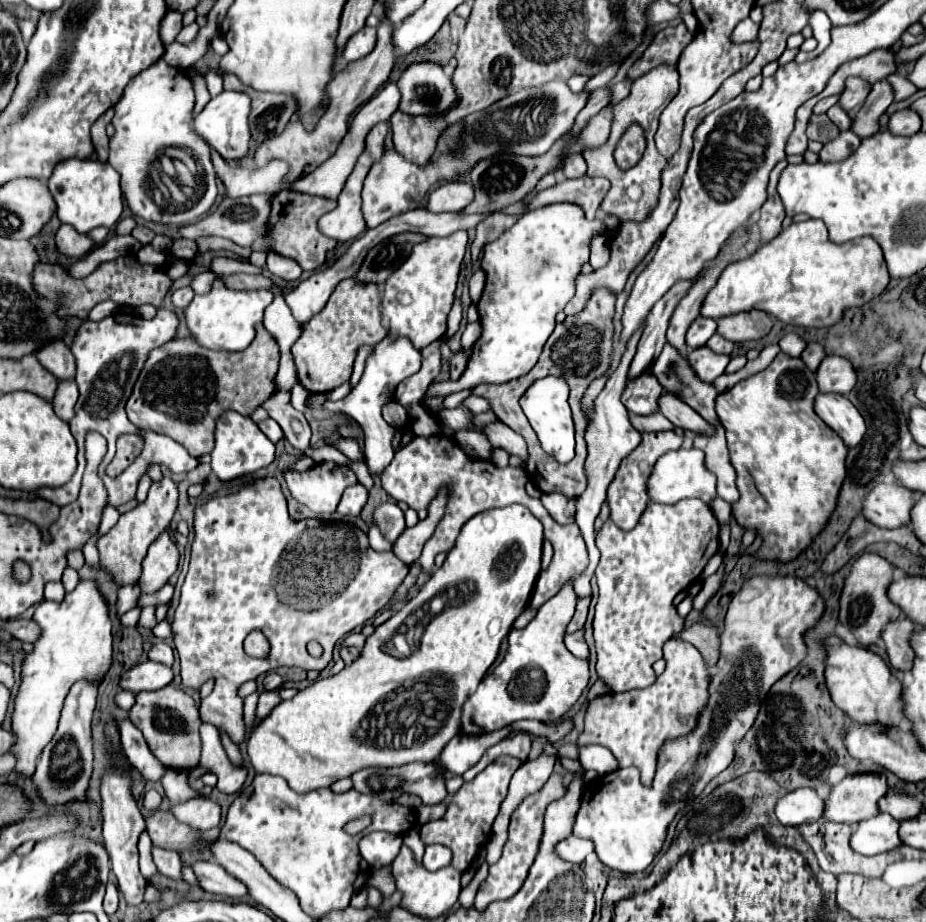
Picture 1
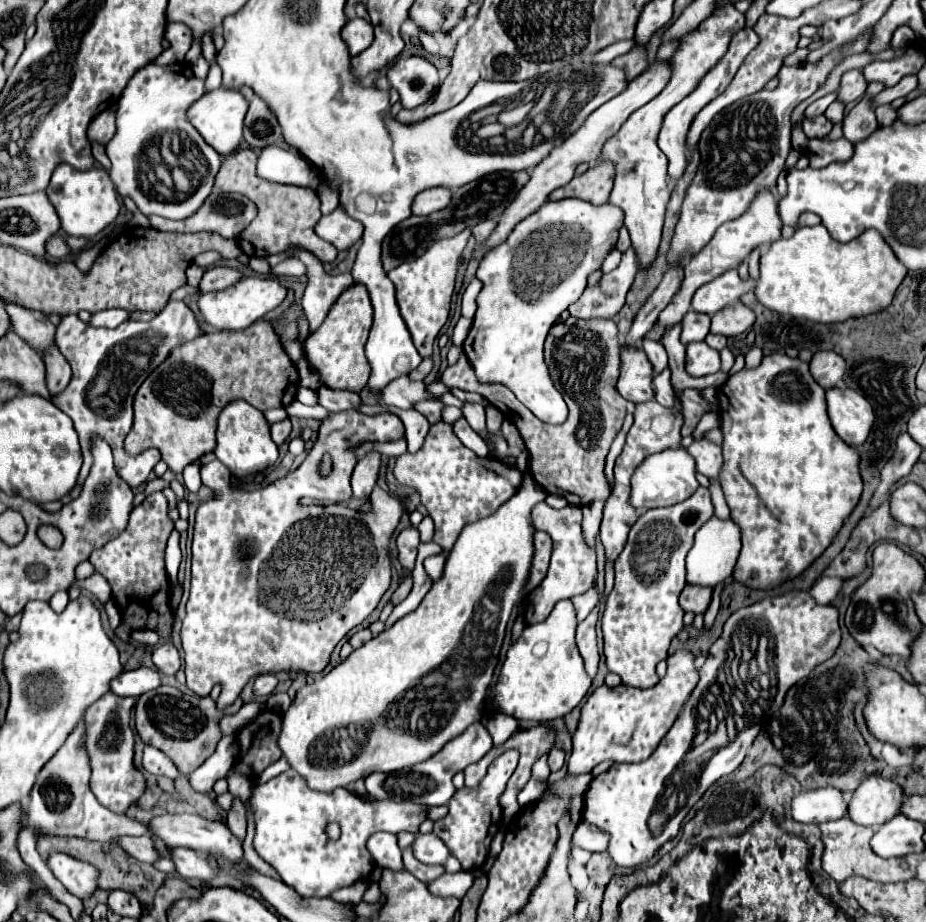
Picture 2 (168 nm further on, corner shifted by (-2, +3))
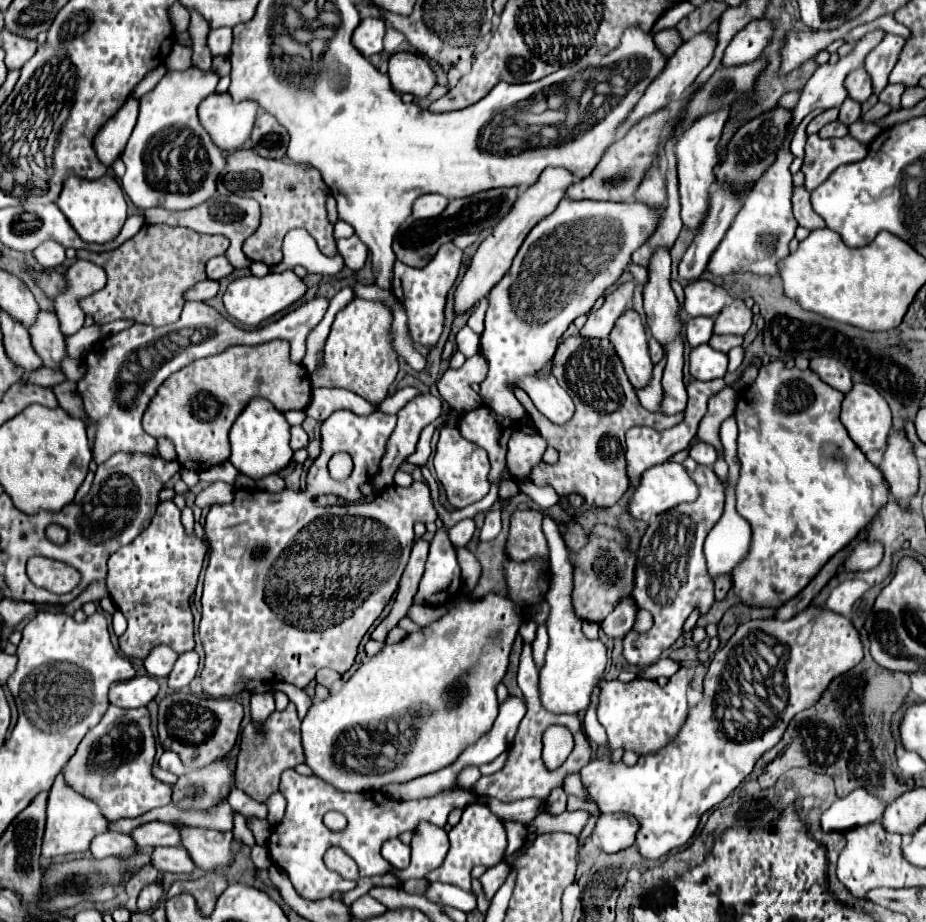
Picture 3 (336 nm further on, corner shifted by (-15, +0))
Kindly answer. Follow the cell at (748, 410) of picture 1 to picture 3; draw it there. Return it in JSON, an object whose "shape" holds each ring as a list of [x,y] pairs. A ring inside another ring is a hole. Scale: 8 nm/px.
{"shape":[[[768,362],[762,366],[756,382],[738,394],[736,420],[740,428],[740,478],[736,484],[736,512],[748,520],[752,528],[752,546],[748,558],[732,570],[732,588],[746,606],[780,608],[784,602],[792,600],[888,502],[888,488],[882,472],[852,442],[840,422],[842,398],[844,394],[822,382],[816,372],[784,368],[782,362]],[[748,416],[760,420],[758,428],[746,424]]]}

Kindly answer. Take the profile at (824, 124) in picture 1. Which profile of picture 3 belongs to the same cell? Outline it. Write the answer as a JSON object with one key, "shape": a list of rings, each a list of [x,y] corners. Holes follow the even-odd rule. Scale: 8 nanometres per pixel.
{"shape":[[[834,120],[834,122],[826,124],[818,134],[820,134],[820,138],[840,138],[840,136],[848,134],[848,126],[844,126],[840,120]]]}

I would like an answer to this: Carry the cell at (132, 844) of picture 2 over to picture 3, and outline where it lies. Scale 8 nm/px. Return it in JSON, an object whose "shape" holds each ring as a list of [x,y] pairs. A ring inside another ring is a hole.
{"shape":[[[120,832],[98,834],[90,842],[90,852],[94,858],[106,858],[112,854],[126,854],[132,848],[136,848],[136,844],[130,838],[130,834],[120,834]]]}

